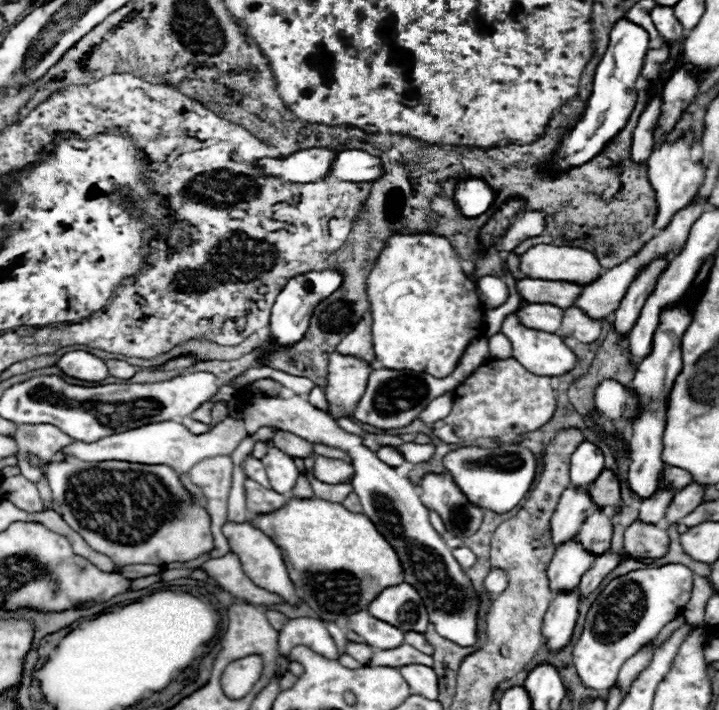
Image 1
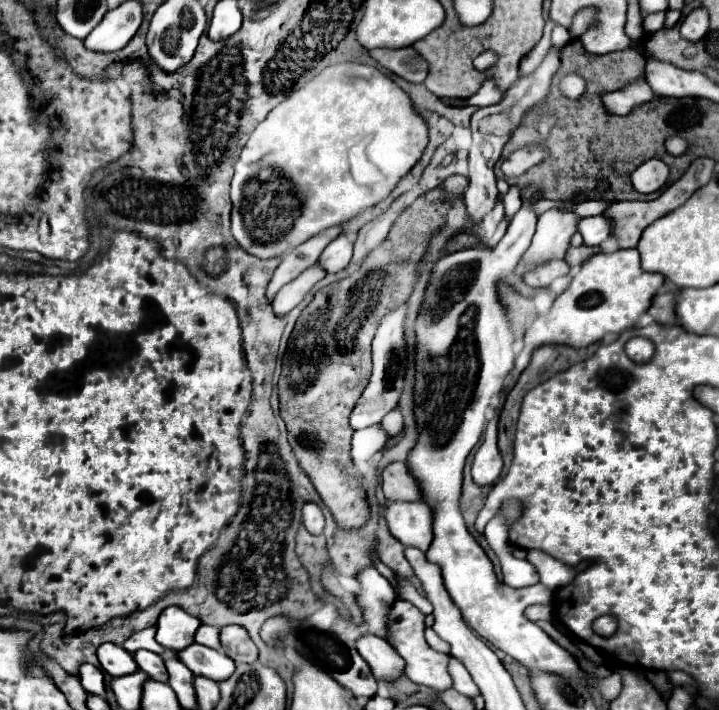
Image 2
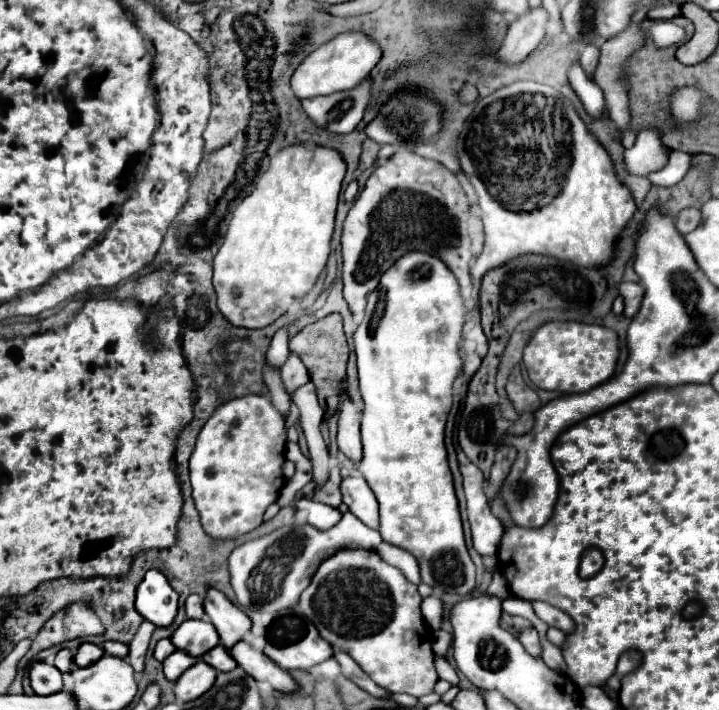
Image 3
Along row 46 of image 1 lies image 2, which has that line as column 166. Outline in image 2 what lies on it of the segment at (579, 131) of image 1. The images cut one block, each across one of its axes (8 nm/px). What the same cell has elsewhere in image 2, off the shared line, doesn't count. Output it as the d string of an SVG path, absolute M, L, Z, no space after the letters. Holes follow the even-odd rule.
M168 606L158 618L156 642L164 648L180 652L182 648L188 648L194 642L194 632L198 630L198 626L198 618L190 616L178 606Z

